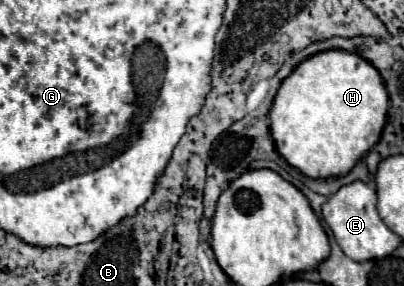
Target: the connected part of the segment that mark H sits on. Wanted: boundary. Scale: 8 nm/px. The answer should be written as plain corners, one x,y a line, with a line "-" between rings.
326,51
302,61
290,77
286,77
276,93
274,105
270,109
270,133
276,143
278,153
298,171
312,179
328,179
346,175
360,159
370,151
382,133
388,111
388,93
382,85
382,77
374,65
356,53
346,51

